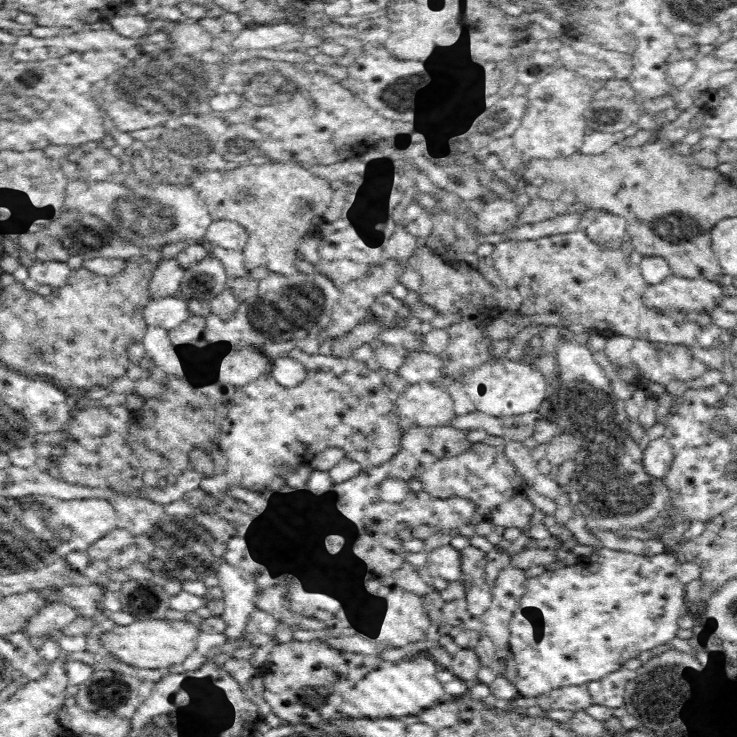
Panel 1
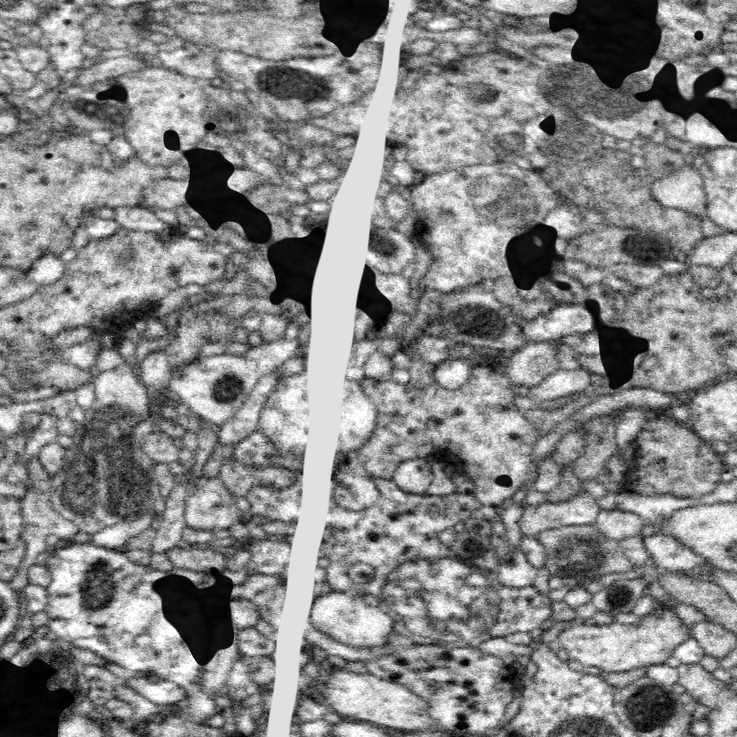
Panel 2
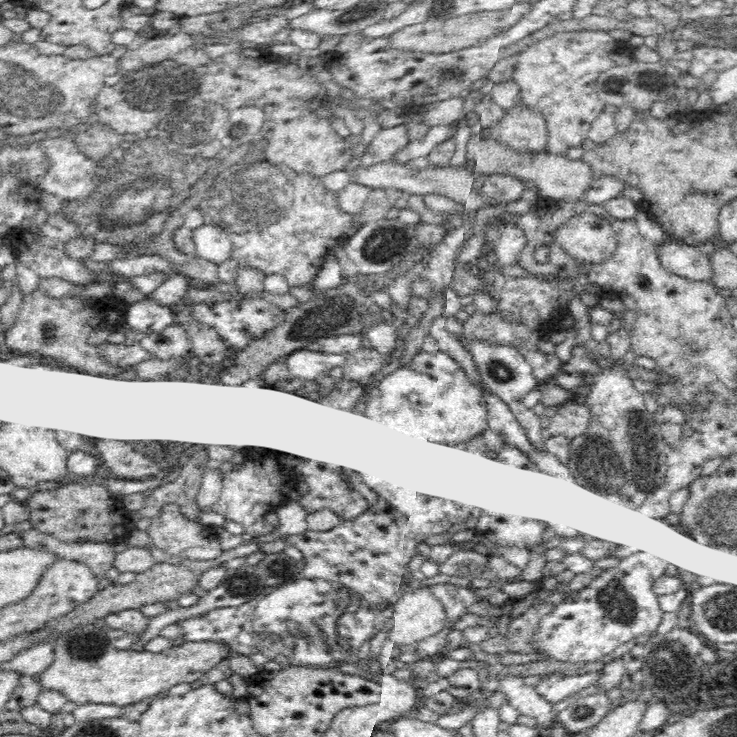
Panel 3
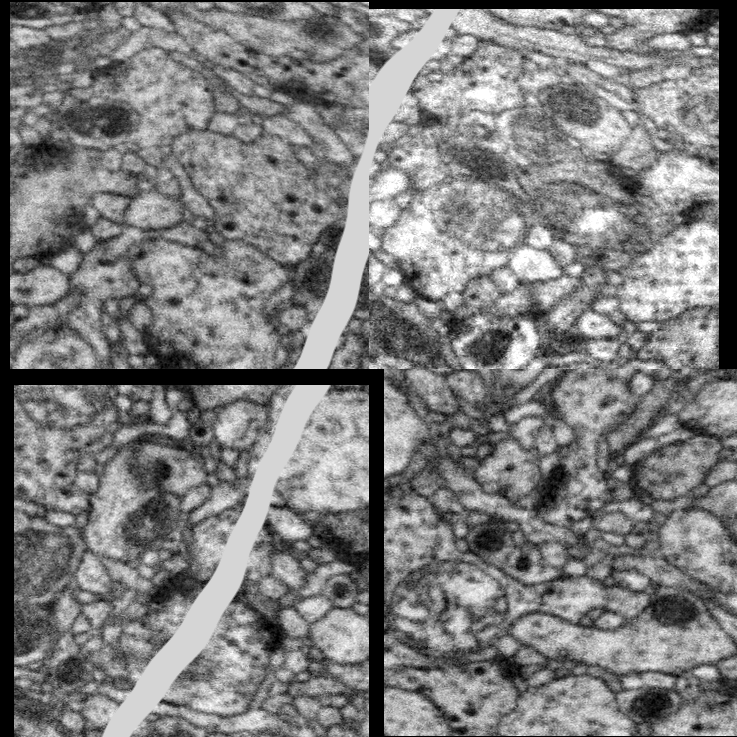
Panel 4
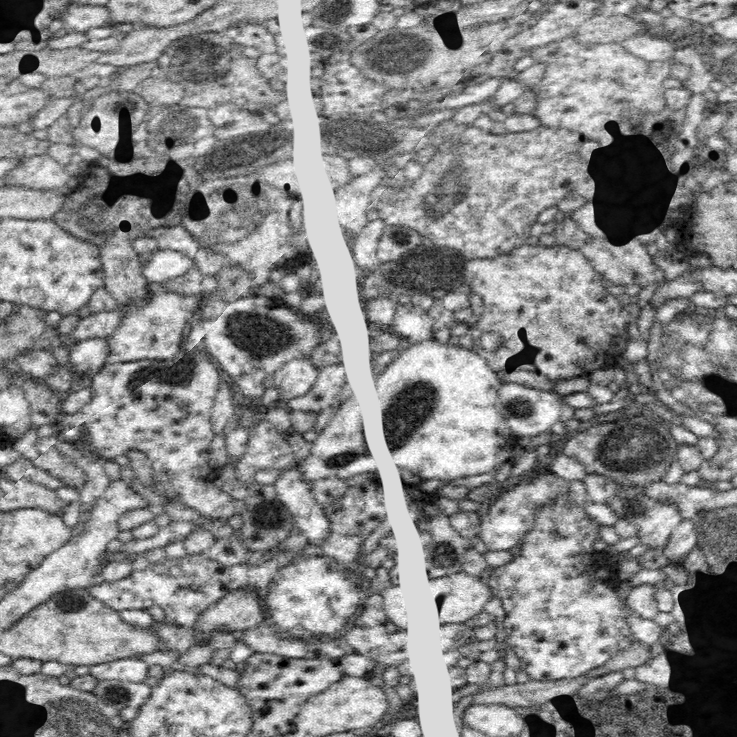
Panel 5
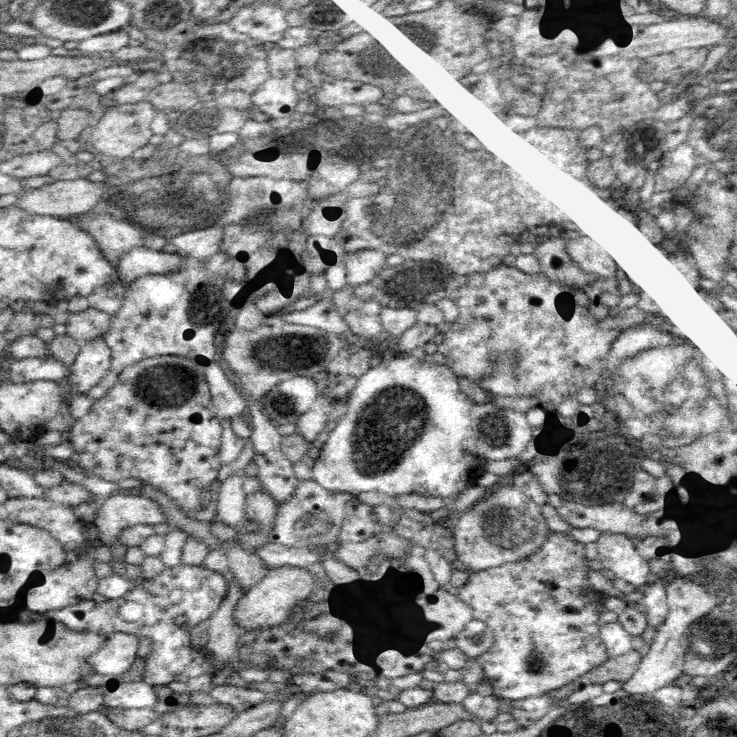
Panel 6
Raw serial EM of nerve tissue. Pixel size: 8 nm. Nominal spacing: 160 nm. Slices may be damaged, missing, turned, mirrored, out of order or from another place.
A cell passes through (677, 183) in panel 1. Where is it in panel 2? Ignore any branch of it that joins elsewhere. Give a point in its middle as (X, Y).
(36, 196)

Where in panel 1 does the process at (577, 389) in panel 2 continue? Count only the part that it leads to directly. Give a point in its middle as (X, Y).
(156, 343)

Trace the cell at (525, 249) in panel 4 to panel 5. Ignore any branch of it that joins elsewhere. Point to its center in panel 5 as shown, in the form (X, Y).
(165, 266)

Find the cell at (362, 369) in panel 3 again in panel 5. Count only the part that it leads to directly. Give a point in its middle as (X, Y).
(330, 382)

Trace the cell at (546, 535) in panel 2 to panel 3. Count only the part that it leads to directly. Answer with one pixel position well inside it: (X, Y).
(164, 582)

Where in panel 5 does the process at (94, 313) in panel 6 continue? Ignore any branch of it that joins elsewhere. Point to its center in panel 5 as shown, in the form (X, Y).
(100, 327)

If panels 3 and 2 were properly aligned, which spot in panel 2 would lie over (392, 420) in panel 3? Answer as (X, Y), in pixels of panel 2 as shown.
(358, 430)

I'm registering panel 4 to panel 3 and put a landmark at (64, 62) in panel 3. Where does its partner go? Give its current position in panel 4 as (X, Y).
(667, 83)

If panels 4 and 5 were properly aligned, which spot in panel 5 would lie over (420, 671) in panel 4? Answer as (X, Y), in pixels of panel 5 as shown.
(338, 659)

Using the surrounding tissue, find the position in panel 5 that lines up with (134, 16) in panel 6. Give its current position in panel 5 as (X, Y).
(119, 14)

